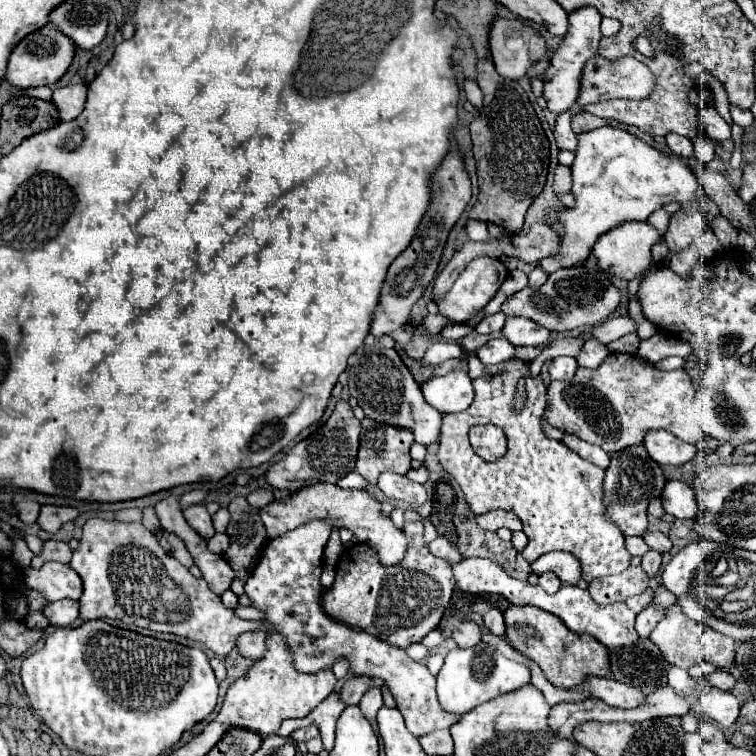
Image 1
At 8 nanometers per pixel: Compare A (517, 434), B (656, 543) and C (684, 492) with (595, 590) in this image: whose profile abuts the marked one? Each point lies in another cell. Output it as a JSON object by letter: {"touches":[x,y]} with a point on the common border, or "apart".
{"A":{"touches":[609,575]},"B":"apart","C":"apart"}

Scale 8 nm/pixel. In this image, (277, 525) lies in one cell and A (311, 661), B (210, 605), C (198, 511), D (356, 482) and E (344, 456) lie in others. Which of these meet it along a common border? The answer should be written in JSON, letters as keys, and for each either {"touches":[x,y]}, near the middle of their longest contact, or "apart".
{"A":{"touches":[304,524]},"B":"apart","C":"apart","D":{"touches":[350,488]},"E":{"touches":[314,483]}}

